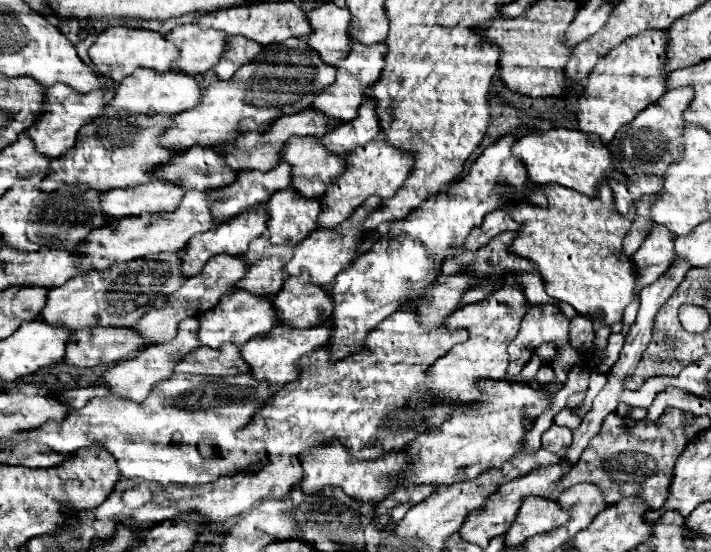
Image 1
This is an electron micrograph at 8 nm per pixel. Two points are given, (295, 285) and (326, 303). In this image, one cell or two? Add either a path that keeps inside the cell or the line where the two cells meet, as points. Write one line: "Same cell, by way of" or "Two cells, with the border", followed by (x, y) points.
Same cell, by way of (320, 294)

